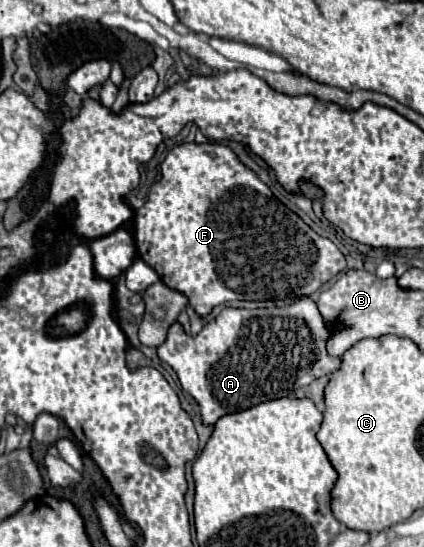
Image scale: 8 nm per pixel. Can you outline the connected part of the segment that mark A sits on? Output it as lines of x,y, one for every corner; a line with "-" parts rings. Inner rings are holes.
302,297
288,307
226,307
196,337
186,335
182,325
174,323
164,345
158,347
158,357
176,371
182,387
194,395
202,423
214,425
224,415
250,409
264,401
292,397
296,389
338,371
342,357
330,357
326,341
342,329
342,321
326,325
310,297

